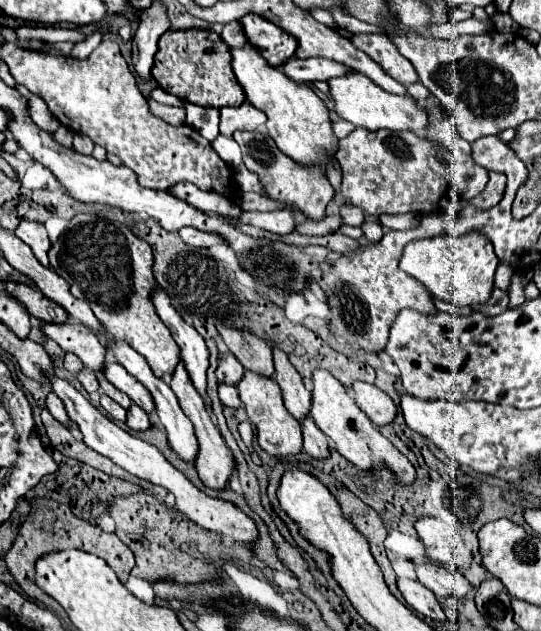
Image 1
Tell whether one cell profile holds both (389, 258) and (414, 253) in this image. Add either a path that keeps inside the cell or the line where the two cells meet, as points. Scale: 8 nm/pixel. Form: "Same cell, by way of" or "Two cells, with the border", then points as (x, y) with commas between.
Two cells, with the border (435, 300), (430, 297), (425, 286), (416, 278), (401, 270), (399, 264), (407, 244), (415, 240), (447, 234)

